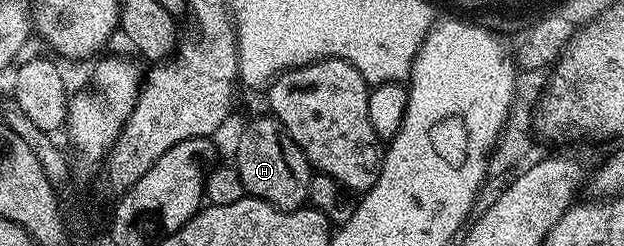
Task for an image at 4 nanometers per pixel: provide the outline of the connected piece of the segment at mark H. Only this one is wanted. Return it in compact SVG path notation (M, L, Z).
M256 117L241 131L236 141L234 168L240 176L241 190L247 196L262 199L279 209L305 208L314 170L302 147L290 139L278 118Z

